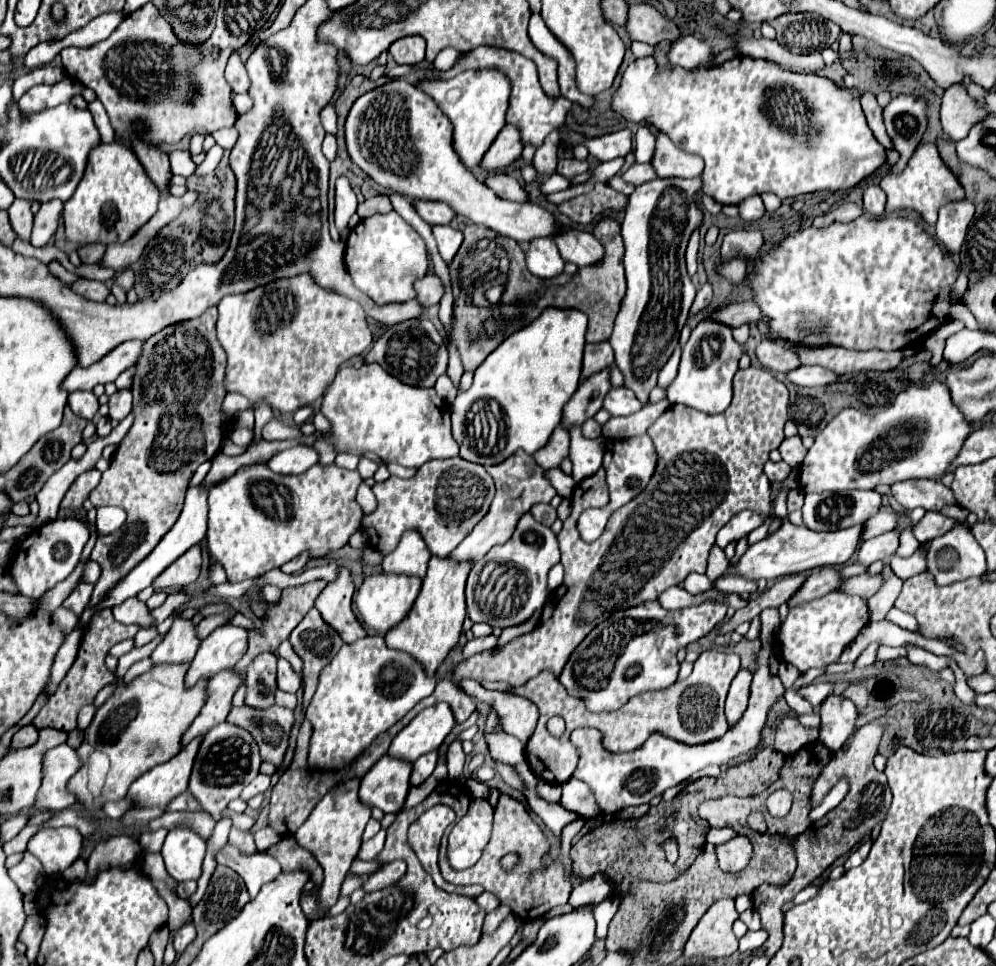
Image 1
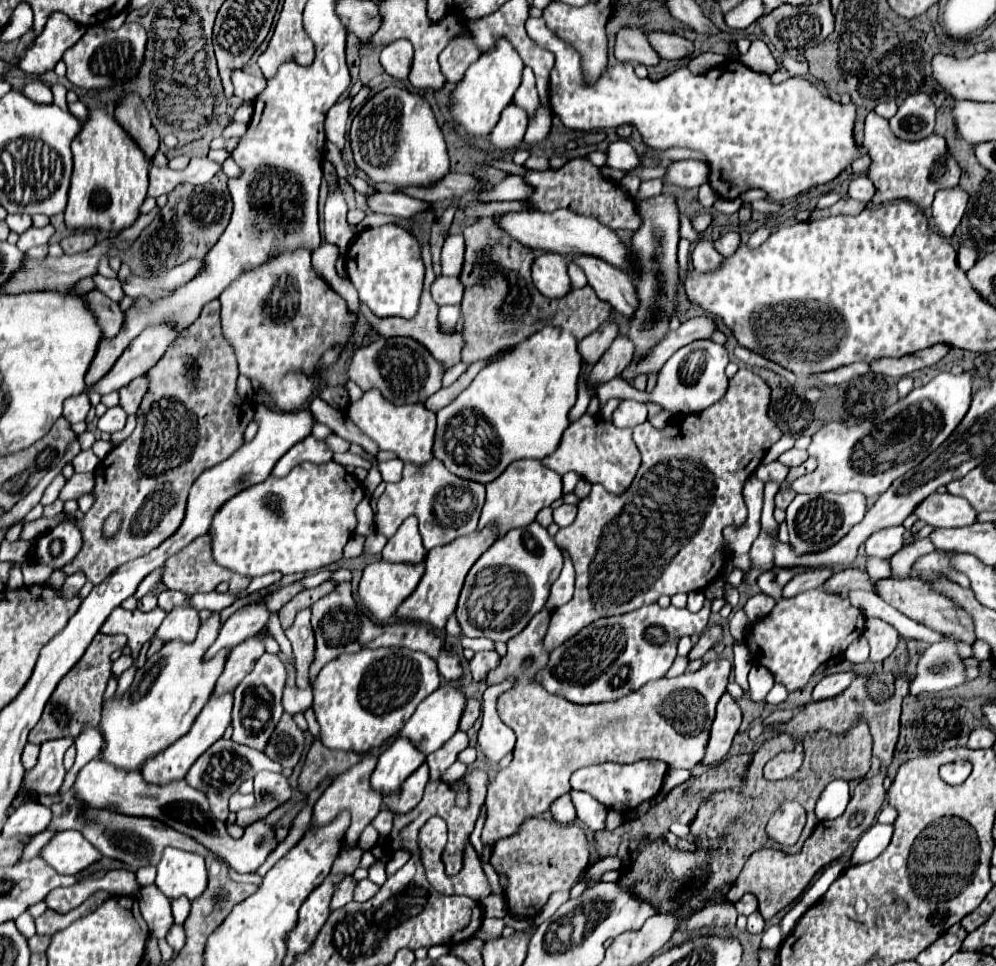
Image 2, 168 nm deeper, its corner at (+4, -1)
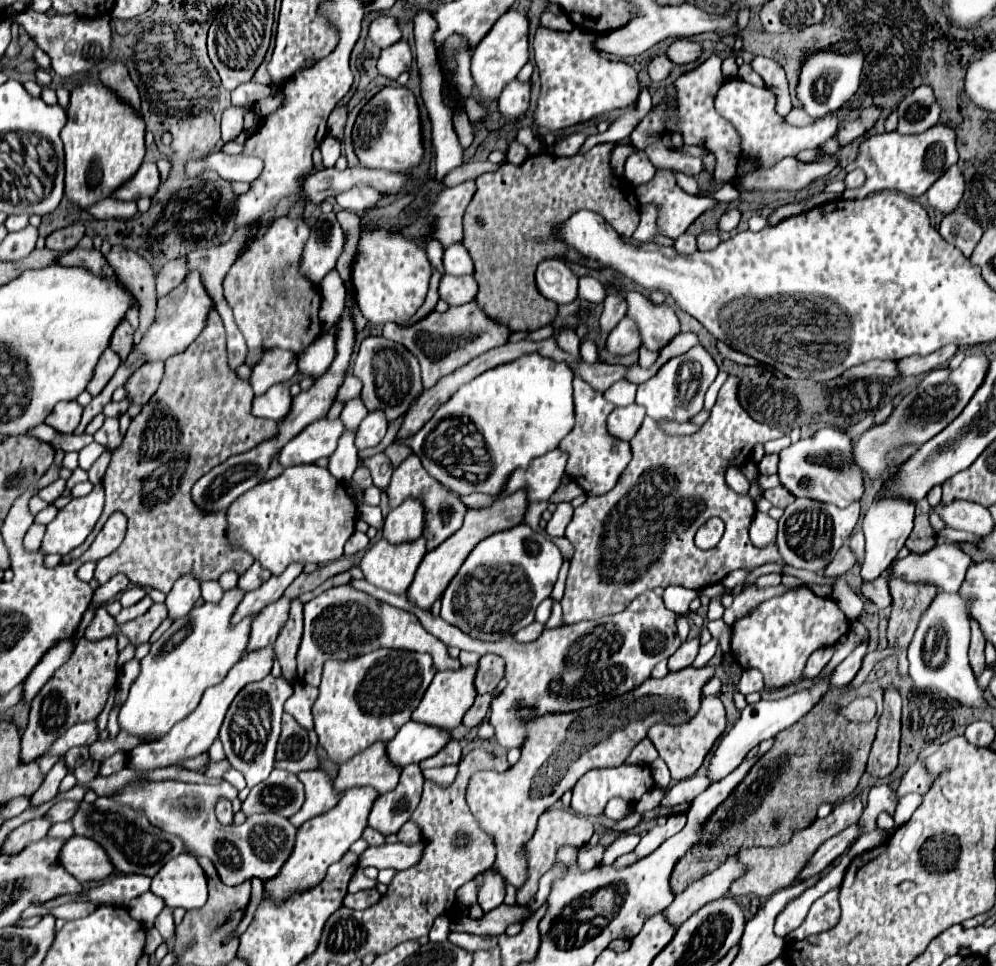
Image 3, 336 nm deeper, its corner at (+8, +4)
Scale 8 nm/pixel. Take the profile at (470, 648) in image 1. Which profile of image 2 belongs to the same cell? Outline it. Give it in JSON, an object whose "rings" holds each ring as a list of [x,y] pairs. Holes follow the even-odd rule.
{"rings":[[[479,651],[469,661],[469,671],[475,681],[485,681],[489,671],[493,671],[499,665],[499,661],[501,661],[501,657],[497,651]]]}

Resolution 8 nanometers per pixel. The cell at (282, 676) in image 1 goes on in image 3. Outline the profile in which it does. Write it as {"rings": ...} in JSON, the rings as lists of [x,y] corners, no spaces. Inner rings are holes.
{"rings":[[[295,684],[291,698],[285,702],[285,712],[289,712],[303,728],[311,730],[313,728],[313,716],[311,716],[311,706],[317,698],[317,688],[309,684]]]}

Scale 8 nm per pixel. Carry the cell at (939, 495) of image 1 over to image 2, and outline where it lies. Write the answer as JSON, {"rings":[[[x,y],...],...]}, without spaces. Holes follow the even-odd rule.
{"rings":[[[949,493],[929,495],[917,509],[915,515],[933,527],[967,527],[977,523],[977,511],[963,497]]]}

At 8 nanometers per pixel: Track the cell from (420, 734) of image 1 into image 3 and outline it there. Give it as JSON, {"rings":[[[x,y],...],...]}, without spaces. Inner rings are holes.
{"rings":[[[463,666],[463,670],[457,672],[437,672],[431,686],[427,688],[421,704],[415,708],[411,720],[419,722],[419,724],[427,724],[427,726],[435,726],[441,730],[453,730],[461,724],[463,714],[471,708],[477,692],[473,686],[473,676],[475,676],[477,666]]]}

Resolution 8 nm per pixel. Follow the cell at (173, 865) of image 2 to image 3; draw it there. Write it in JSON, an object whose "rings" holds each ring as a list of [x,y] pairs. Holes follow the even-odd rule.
{"rings":[[[179,854],[155,876],[151,890],[161,896],[167,908],[201,908],[207,902],[207,878],[197,858]]]}

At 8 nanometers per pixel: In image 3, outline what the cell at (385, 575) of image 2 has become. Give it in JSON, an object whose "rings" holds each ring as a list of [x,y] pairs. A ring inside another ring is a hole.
{"rings":[[[381,538],[365,552],[359,568],[363,570],[365,580],[373,586],[383,588],[391,594],[405,594],[425,552],[427,550],[423,538],[397,546]]]}

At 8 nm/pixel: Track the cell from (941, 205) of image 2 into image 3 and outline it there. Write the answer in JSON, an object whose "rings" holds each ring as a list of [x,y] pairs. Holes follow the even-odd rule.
{"rings":[[[951,166],[951,170],[947,170],[929,190],[927,190],[927,196],[929,196],[929,206],[943,212],[943,214],[949,214],[951,210],[957,208],[957,204],[961,202],[961,196],[963,196],[963,190],[965,190],[965,182],[963,182],[963,174],[957,166]]]}

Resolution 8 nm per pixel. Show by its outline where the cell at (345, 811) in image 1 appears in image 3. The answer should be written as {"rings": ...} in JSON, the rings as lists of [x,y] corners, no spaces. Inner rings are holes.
{"rings":[[[375,742],[365,752],[357,754],[349,762],[339,766],[337,778],[333,780],[335,792],[343,794],[351,786],[367,786],[373,784],[373,788],[379,794],[385,794],[397,786],[401,768],[393,766],[387,760],[385,754],[385,742]]]}

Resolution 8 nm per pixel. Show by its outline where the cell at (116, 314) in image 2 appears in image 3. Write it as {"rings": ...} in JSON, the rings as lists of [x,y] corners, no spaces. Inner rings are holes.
{"rings":[[[127,320],[119,322],[119,326],[115,328],[115,334],[111,336],[111,348],[121,356],[121,360],[127,358],[127,354],[133,348],[133,328]]]}

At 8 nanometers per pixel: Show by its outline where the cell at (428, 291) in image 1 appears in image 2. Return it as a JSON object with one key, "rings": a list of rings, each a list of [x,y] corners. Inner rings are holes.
{"rings":[[[437,277],[431,285],[431,295],[439,305],[459,305],[463,299],[463,285],[459,277]]]}

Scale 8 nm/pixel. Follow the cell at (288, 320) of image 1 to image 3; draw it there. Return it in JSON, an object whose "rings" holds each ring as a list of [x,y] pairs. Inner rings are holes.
{"rings":[[[277,218],[259,242],[241,254],[225,276],[225,300],[233,310],[235,324],[245,336],[249,352],[281,348],[301,354],[323,334],[323,322],[317,316],[321,308],[321,292],[309,282],[309,278],[303,278],[299,270],[307,236],[309,226],[303,220]]]}

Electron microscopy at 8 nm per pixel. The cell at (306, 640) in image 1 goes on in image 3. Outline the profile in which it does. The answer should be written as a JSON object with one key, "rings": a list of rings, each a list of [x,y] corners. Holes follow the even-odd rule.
{"rings":[[[293,600],[289,618],[273,646],[275,656],[283,668],[283,678],[289,682],[295,678],[295,672],[297,672],[295,656],[297,656],[297,650],[301,644],[301,634],[303,634],[303,604],[299,600]]]}

